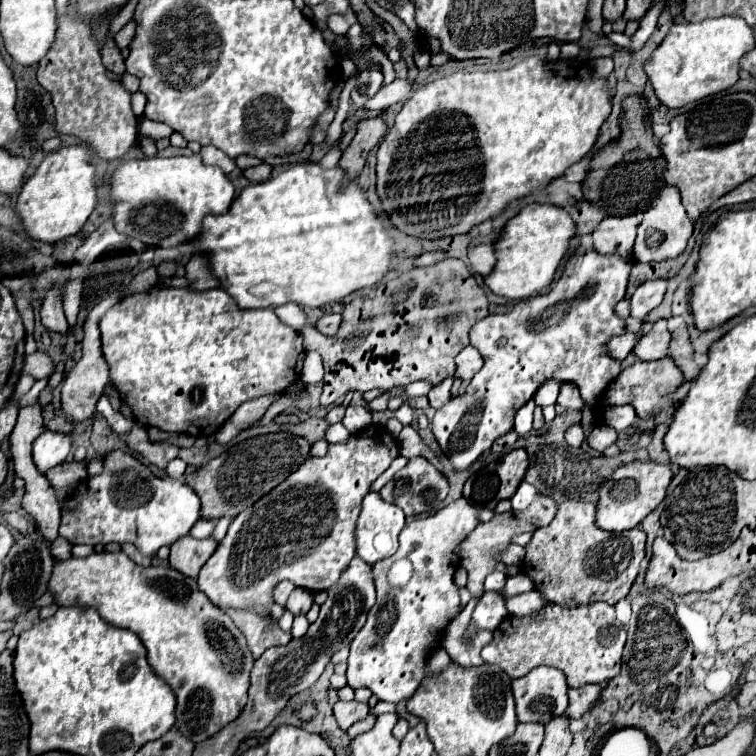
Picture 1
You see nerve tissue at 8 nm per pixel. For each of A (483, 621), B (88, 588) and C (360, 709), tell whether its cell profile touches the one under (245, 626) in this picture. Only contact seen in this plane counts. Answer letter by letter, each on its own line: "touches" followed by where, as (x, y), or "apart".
A: apart
B: touches (244, 637)
C: apart

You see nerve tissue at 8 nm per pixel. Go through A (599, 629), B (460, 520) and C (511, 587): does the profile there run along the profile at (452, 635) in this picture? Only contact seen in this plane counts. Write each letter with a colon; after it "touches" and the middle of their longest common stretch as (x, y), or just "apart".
A: touches (484, 646)
B: touches (447, 626)
C: apart

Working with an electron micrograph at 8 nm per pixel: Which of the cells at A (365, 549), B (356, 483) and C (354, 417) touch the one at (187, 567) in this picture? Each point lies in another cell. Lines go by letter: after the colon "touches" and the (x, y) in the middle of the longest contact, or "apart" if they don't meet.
A: apart
B: touches (206, 560)
C: apart

